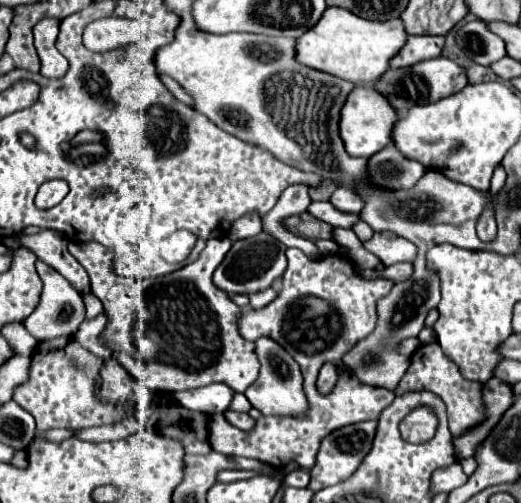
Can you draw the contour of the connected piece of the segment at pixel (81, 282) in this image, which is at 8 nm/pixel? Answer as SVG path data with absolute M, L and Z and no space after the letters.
M41 230L39 234L23 236L21 244L33 248L39 260L61 272L81 294L89 292L87 272L83 272L81 264L77 264L77 260L69 254L67 236L63 236L57 230Z

